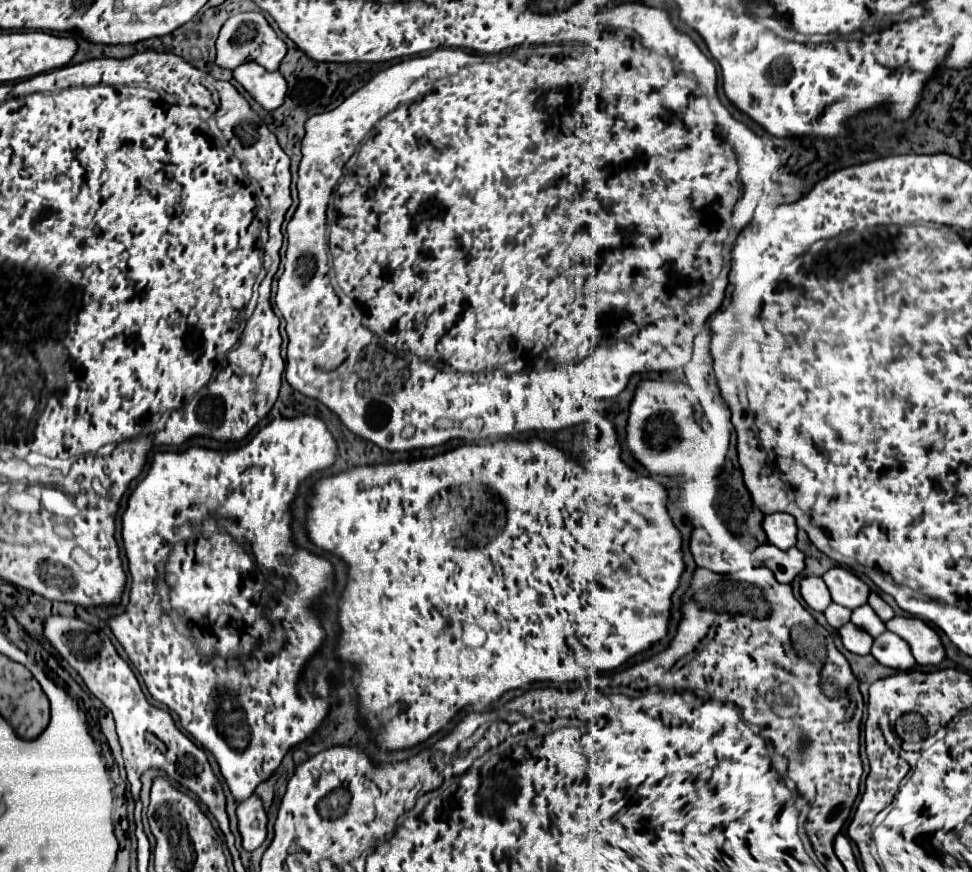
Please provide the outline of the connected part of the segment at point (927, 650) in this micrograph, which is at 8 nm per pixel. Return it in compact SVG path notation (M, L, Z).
M895 616L887 622L887 630L909 644L919 666L937 666L945 658L939 634L919 618Z

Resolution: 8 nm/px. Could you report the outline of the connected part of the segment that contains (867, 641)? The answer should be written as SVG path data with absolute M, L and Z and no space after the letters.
M847 622L845 626L839 628L839 634L841 634L841 640L843 640L843 646L853 652L853 654L859 654L859 656L865 656L871 652L871 644L873 644L873 638L863 632L861 628L857 628L855 624Z

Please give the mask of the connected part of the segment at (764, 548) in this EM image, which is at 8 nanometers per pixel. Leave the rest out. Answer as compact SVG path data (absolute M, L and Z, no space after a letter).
M761 544L753 550L753 564L769 568L777 582L789 584L805 568L805 554L795 546L789 550L779 550L773 544Z

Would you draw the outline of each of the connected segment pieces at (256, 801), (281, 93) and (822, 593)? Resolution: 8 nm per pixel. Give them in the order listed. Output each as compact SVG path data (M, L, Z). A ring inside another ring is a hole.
M253 794L253 798L243 800L237 806L237 816L239 816L239 832L243 838L243 848L245 850L259 848L267 836L267 814L263 810L261 798Z
M245 62L233 70L233 78L265 108L275 110L283 104L287 82L279 70L269 72L257 62Z
M805 576L801 580L801 596L807 602L807 606L817 612L823 612L831 604L829 590L827 590L823 578L819 578L819 576Z

